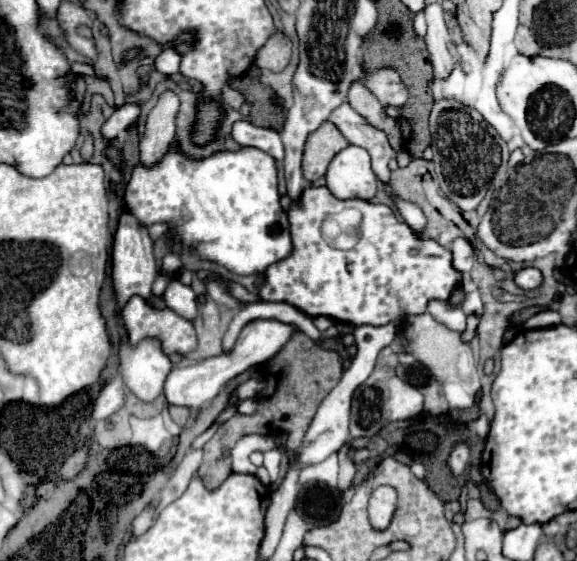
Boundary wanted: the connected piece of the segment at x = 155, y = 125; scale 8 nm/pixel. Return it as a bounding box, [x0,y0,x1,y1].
[140,90,180,164]

